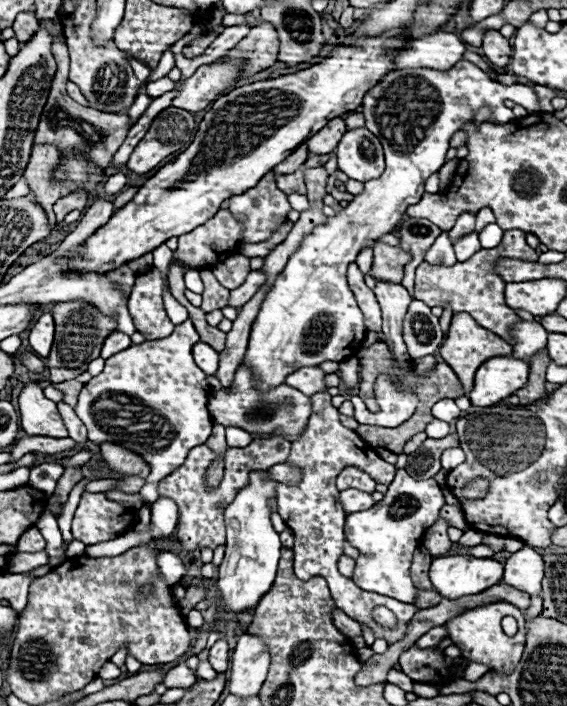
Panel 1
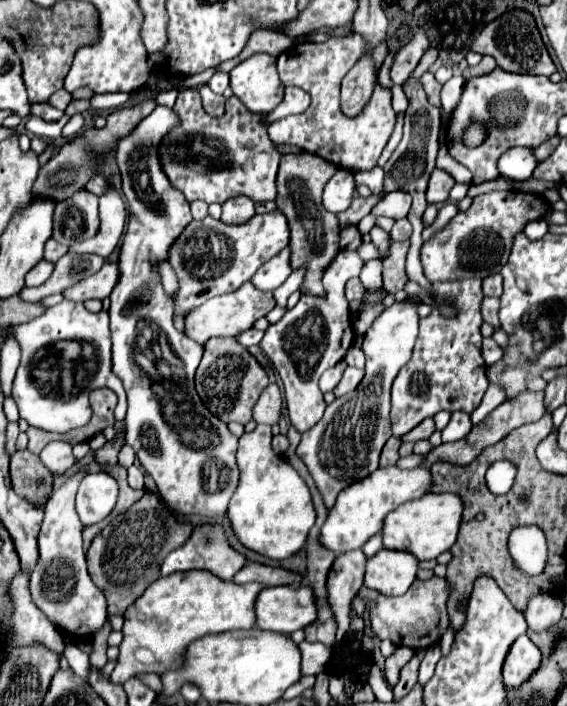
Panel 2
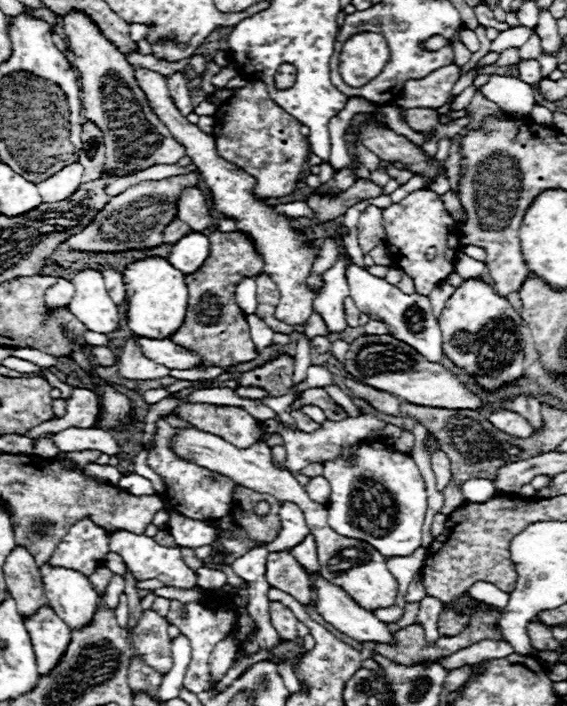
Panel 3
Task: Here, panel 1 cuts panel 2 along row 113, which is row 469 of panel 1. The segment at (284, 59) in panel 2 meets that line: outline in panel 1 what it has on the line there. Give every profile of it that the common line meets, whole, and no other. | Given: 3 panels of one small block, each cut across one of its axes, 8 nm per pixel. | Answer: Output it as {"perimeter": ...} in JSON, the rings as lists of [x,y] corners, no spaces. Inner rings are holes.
{"perimeter":[[[322,390],[310,398],[312,414],[308,418],[308,424],[306,424],[304,432],[300,434],[300,438],[292,442],[292,452],[290,452],[288,460],[302,468],[302,472],[304,472],[302,482],[298,486],[280,484],[280,488],[278,488],[278,498],[276,498],[278,514],[288,524],[288,528],[292,528],[294,538],[296,538],[296,542],[292,546],[294,574],[300,580],[310,580],[314,576],[326,578],[332,598],[342,612],[346,612],[350,618],[354,618],[358,622],[368,624],[376,636],[382,636],[388,642],[396,642],[400,638],[404,638],[406,624],[416,614],[418,608],[412,604],[392,600],[388,596],[364,592],[350,578],[346,578],[338,572],[338,558],[342,556],[342,550],[344,550],[344,516],[346,516],[346,512],[340,504],[340,494],[336,488],[336,476],[346,466],[356,466],[356,468],[364,470],[366,474],[370,474],[376,482],[386,484],[386,486],[392,482],[396,468],[392,464],[388,464],[386,460],[382,460],[354,430],[340,424],[340,412],[338,412],[338,408],[332,406],[330,398],[332,396],[328,394],[328,390]],[[376,606],[386,606],[388,610],[394,612],[396,628],[382,628],[380,624],[374,622],[372,610]]]}

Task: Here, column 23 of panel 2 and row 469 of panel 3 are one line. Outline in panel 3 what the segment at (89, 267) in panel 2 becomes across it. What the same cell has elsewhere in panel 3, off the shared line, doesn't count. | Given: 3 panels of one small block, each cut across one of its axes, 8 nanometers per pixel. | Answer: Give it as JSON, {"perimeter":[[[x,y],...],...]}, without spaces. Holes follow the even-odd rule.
{"perimeter":[[[360,416],[360,418],[346,418],[342,422],[324,420],[322,422],[322,428],[316,430],[316,432],[312,432],[312,434],[306,434],[306,432],[300,430],[292,430],[283,423],[280,423],[277,433],[284,440],[286,468],[290,472],[300,472],[304,466],[308,466],[312,462],[324,464],[324,462],[336,460],[336,458],[342,458],[342,460],[348,462],[350,460],[350,450],[358,444],[358,440],[364,440],[370,430],[378,432],[380,428],[384,428],[384,422],[382,420],[378,420],[374,416]]]}

